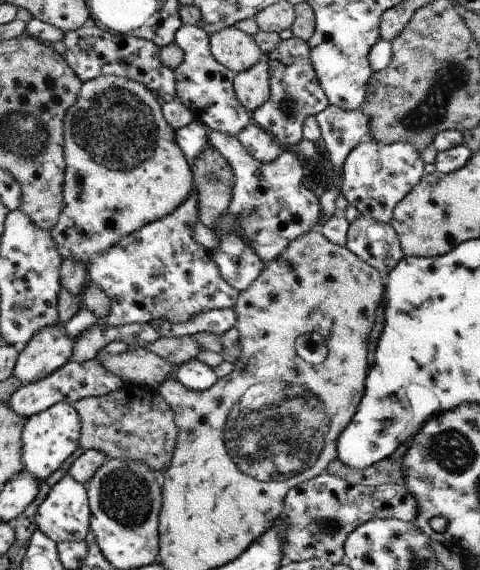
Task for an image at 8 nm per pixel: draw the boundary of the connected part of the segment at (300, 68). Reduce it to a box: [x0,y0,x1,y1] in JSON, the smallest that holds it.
[251,37,329,149]

